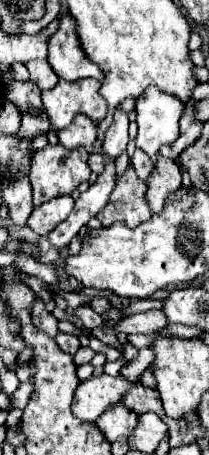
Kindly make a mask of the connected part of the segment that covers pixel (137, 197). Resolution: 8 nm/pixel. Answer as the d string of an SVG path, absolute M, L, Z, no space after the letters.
M129 166L121 176L117 176L117 186L109 196L107 206L97 214L103 226L113 222L123 222L131 228L149 220L151 212L145 204L145 182L137 178L133 166Z

